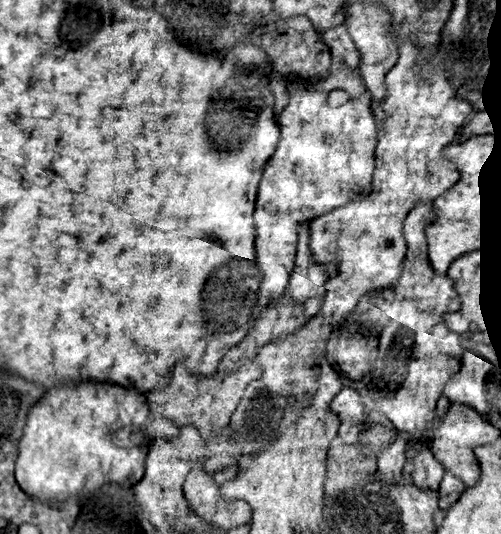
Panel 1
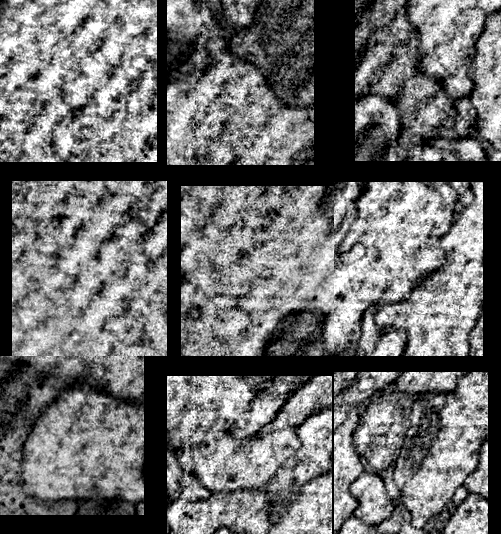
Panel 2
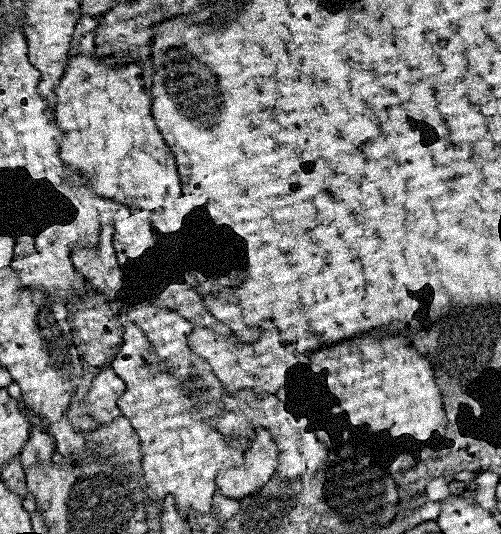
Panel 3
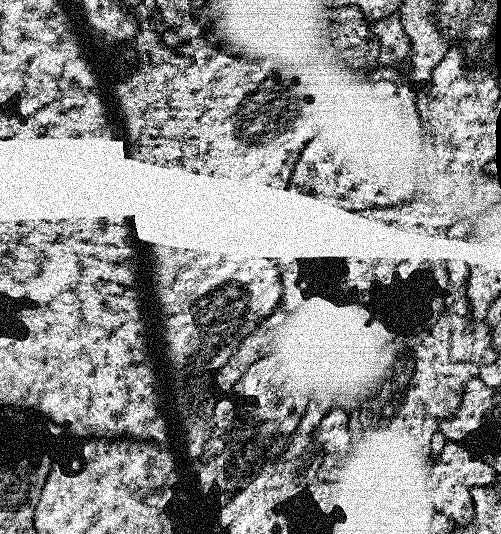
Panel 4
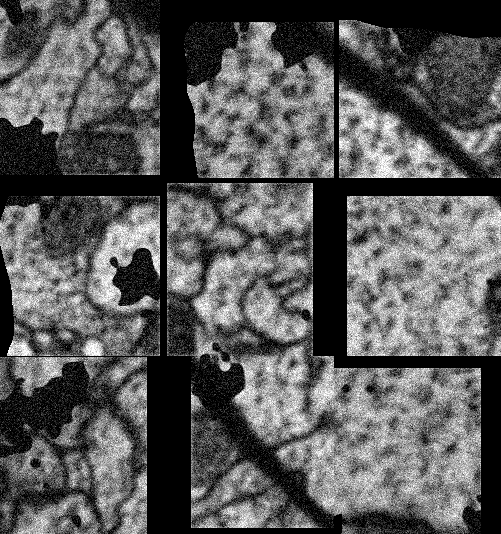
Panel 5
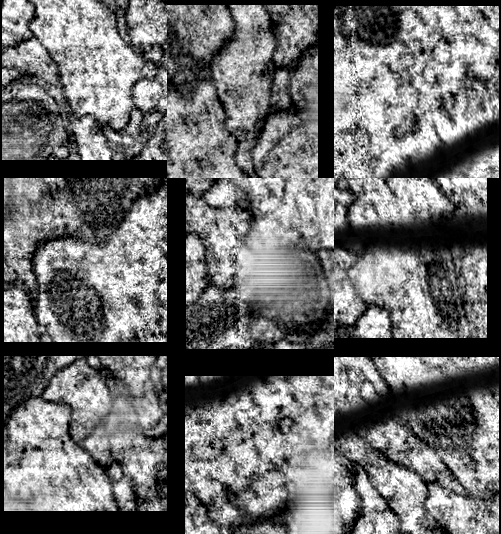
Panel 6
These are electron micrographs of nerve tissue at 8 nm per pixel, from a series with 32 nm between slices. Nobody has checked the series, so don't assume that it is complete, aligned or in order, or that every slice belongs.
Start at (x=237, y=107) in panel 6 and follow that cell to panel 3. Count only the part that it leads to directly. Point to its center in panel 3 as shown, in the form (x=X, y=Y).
(x=52, y=9)

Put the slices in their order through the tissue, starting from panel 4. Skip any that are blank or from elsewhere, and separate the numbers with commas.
4, 1, 5, 3, 2, 6

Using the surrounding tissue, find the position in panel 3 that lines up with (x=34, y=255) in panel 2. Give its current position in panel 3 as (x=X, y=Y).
(x=472, y=178)

